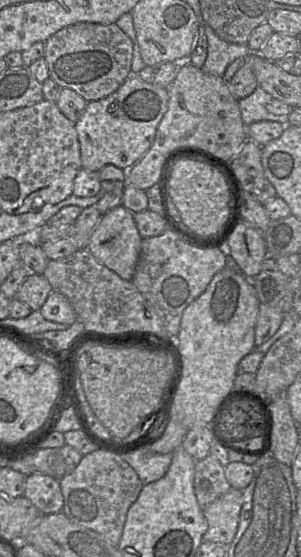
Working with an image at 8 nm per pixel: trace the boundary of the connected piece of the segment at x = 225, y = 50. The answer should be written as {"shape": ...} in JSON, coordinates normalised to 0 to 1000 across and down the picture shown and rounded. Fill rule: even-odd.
{"shape":[[[681,43],[678,59],[688,70],[688,102],[671,126],[688,133],[738,138],[764,113],[784,106],[811,106],[837,95],[817,79],[757,77],[738,72]]]}

